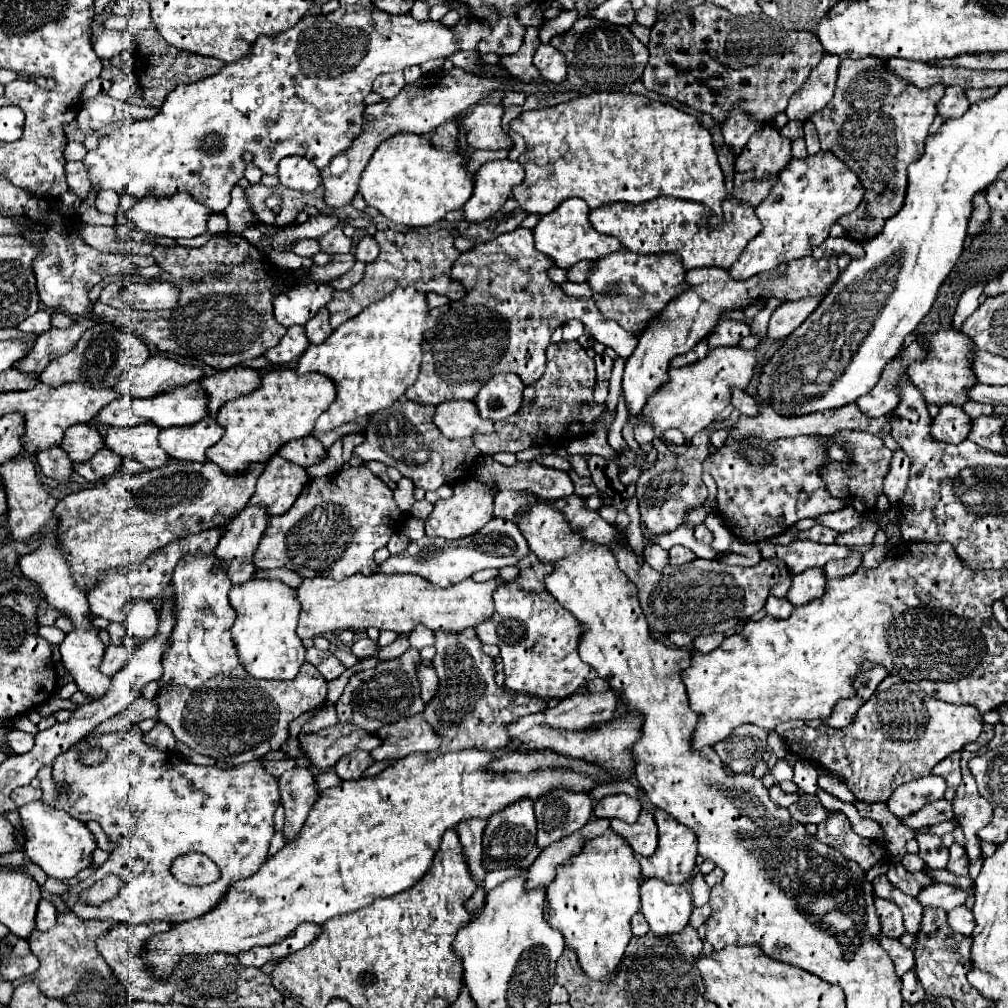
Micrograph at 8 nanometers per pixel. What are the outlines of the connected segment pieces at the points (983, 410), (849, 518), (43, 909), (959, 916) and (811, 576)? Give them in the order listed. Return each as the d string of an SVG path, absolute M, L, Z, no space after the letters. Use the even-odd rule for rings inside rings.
M968 401L966 407L962 407L966 411L968 417L976 419L982 415L992 415L992 405L984 405L984 403L976 403L976 401Z
M844 507L844 509L834 511L834 513L824 513L822 517L816 517L816 521L820 525L826 525L826 527L838 531L838 533L844 533L844 531L850 531L856 525L860 525L862 519L858 517L858 513L854 513L854 509Z
M42 899L42 901L38 903L36 927L38 927L40 931L48 931L48 929L54 927L54 923L56 923L56 909L54 909L54 905L52 905L50 901Z
M960 905L956 907L954 911L948 911L948 925L956 931L956 933L962 933L966 937L970 937L972 929L974 929L974 915L972 911L966 907L966 905Z
M806 569L798 575L794 575L794 583L792 589L788 591L786 599L798 607L798 605L808 605L810 601L822 597L826 587L826 579L822 569Z

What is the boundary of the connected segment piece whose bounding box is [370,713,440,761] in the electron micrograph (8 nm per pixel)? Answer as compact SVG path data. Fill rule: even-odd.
M423 713L403 717L392 725L385 725L376 731L376 735L384 741L376 751L370 751L376 761L402 759L412 751L434 751L440 747L440 739L424 721Z

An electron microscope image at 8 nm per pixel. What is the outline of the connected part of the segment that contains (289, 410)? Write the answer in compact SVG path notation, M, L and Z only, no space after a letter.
M290 367L268 371L262 375L258 389L234 401L226 401L226 405L222 405L222 409L216 415L216 421L222 423L226 433L206 455L224 473L244 473L252 461L266 463L272 455L276 455L280 445L310 435L316 419L330 407L332 401L334 401L334 383L328 377L322 377L322 373L308 373L306 377L298 377L298 373L294 373L294 369Z

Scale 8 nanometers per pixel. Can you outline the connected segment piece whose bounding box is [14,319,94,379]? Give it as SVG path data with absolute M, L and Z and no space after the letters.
M78 319L68 329L56 329L56 327L52 327L50 331L46 331L46 333L42 333L38 337L34 349L26 357L22 357L20 361L14 363L14 369L18 369L20 373L32 373L38 379L40 373L44 371L44 367L52 359L68 353L78 343L78 339L82 337L82 333L88 327L92 327L92 325L94 325L92 319Z

